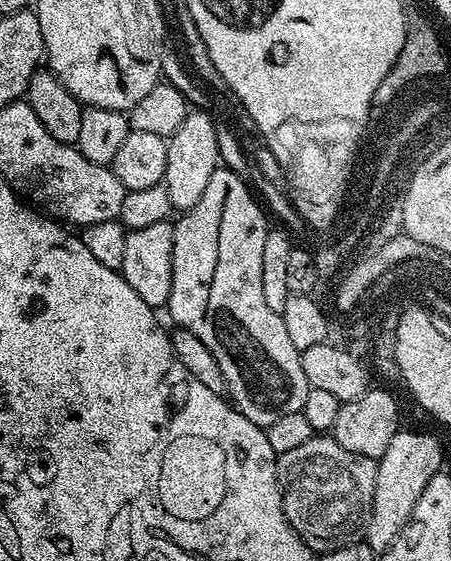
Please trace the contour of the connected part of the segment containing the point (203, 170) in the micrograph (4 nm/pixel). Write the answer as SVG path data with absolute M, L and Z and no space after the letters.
M188 112L185 123L177 127L172 137L167 138L165 155L165 175L162 185L169 191L169 203L172 210L186 211L197 207L209 179L221 167L218 149L218 131L220 126L207 113Z

